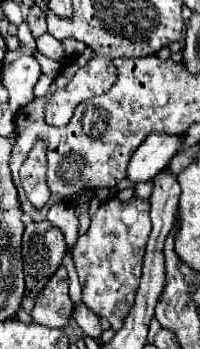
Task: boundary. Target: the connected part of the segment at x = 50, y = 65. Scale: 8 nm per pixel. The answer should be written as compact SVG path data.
M35 50L35 52L33 52L33 56L35 56L35 60L39 62L39 66L41 66L41 72L43 72L45 76L49 76L51 80L53 80L53 78L57 78L57 74L59 74L59 68L61 68L61 64L59 64L57 60L51 60L51 58L43 56L39 50Z

